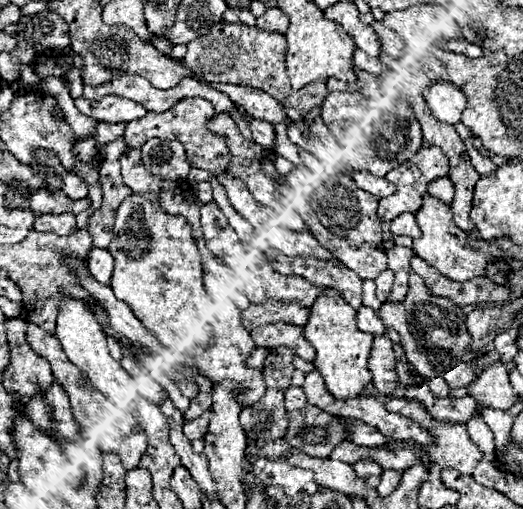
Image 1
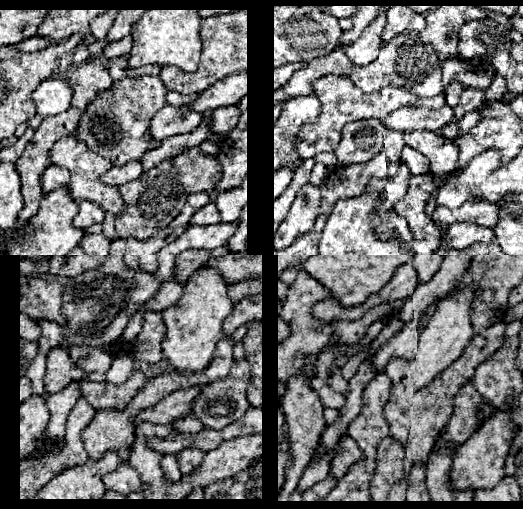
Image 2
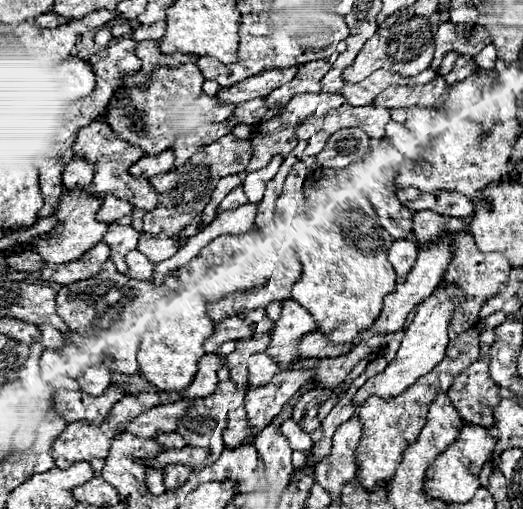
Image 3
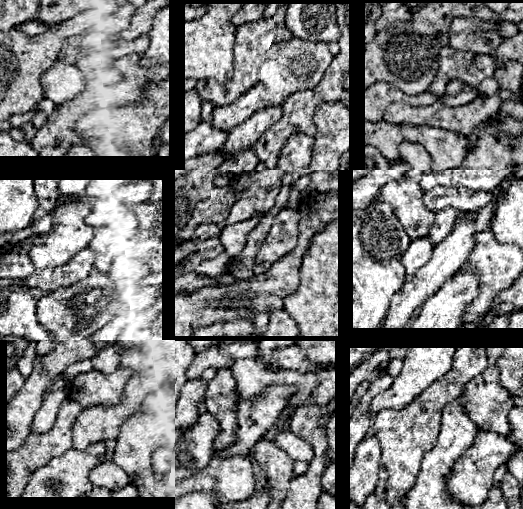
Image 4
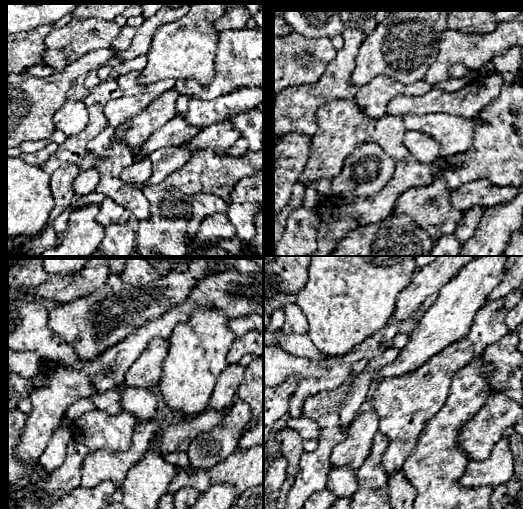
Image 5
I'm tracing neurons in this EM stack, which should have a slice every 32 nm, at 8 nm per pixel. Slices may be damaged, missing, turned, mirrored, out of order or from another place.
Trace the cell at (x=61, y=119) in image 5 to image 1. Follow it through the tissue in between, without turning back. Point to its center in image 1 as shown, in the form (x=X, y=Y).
(x=447, y=102)

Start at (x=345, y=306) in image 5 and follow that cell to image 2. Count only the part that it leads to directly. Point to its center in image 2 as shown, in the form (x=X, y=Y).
(x=364, y=249)

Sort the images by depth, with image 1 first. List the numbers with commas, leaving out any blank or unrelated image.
1, 2, 3, 4, 5

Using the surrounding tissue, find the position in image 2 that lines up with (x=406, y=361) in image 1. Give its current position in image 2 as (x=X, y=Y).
(x=127, y=333)

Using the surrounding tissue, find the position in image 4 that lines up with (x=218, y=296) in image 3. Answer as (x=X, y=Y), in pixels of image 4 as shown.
(x=206, y=322)

